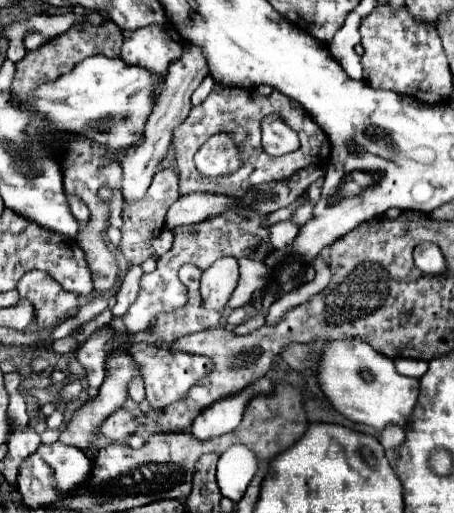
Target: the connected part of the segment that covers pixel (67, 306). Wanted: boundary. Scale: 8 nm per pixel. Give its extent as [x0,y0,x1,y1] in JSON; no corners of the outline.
[18,271,78,331]

